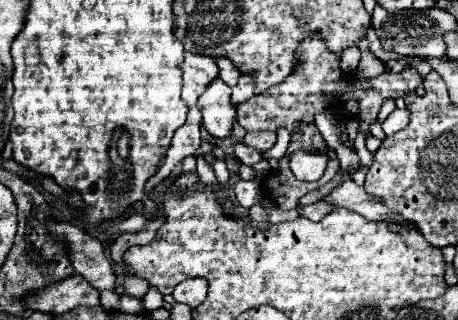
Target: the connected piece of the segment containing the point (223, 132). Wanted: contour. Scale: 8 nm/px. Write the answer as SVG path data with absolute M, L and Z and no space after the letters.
M219 77L199 97L197 107L203 115L203 127L217 139L225 139L233 133L235 105L231 105L231 87L223 85Z

